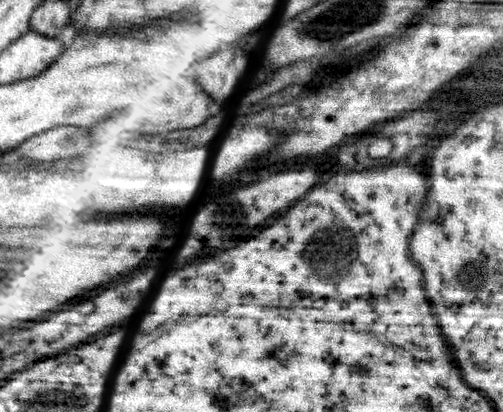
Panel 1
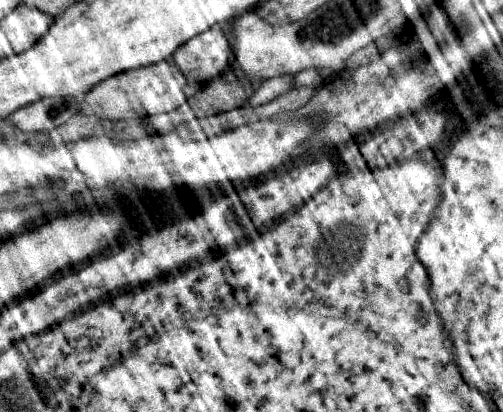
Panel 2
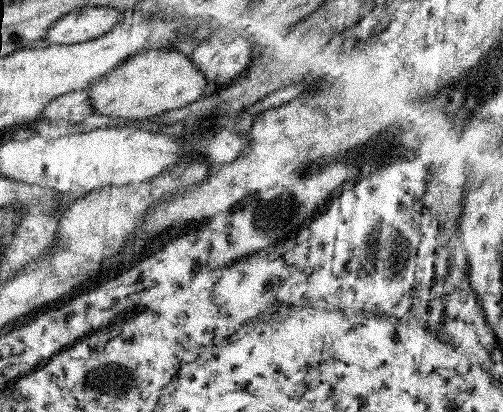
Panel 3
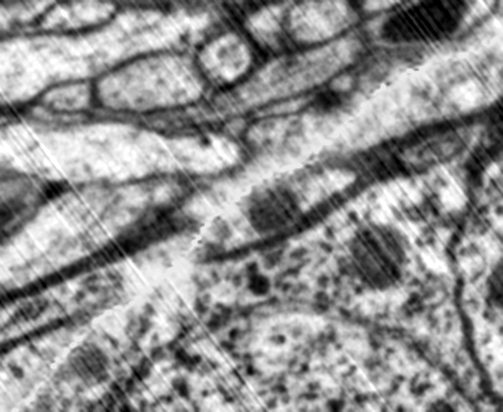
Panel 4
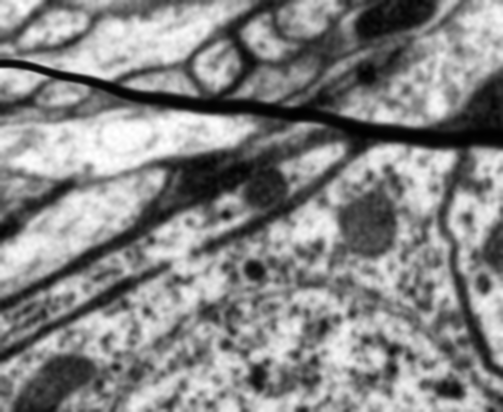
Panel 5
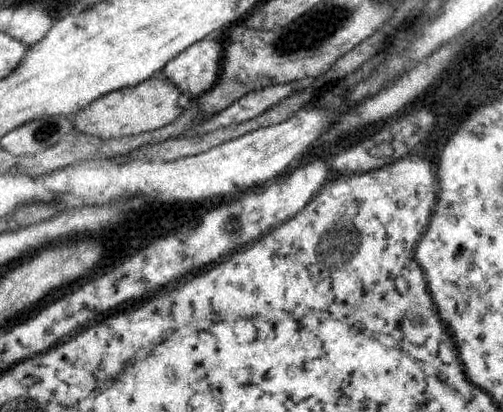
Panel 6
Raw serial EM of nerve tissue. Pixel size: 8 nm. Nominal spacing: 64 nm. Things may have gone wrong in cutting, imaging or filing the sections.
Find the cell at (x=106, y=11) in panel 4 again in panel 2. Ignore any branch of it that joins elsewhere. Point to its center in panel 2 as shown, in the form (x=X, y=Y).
(x=24, y=26)

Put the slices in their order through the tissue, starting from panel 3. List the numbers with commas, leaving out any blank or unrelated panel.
3, 4, 5, 1, 2, 6

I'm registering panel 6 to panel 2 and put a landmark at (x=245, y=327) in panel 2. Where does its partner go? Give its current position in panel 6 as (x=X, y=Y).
(x=243, y=340)

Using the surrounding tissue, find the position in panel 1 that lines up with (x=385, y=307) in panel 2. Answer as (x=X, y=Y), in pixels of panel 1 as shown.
(x=382, y=306)

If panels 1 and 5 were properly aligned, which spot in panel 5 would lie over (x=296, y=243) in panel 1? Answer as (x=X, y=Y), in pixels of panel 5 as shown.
(x=334, y=212)

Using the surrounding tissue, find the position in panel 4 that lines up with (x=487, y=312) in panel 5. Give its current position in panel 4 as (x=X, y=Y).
(x=490, y=339)

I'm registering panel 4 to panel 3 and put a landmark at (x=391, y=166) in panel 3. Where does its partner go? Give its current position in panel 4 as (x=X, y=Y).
(x=392, y=182)

